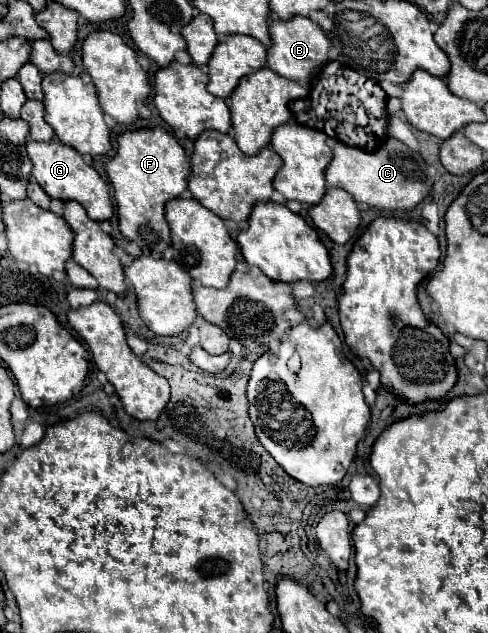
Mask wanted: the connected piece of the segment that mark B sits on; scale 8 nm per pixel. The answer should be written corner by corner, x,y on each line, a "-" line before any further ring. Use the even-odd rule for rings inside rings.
294,16
290,22
270,18
268,24
270,24
272,46
268,50
266,66
270,66
276,74
296,80
296,82
306,82
306,80
312,80
312,76
316,76
324,64
328,64
330,42
324,34
324,30
318,24
314,24
310,18

